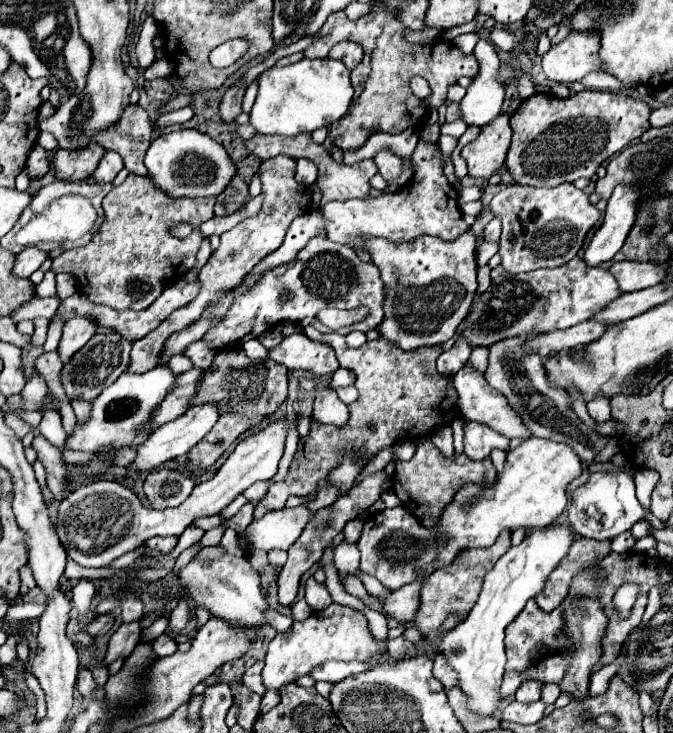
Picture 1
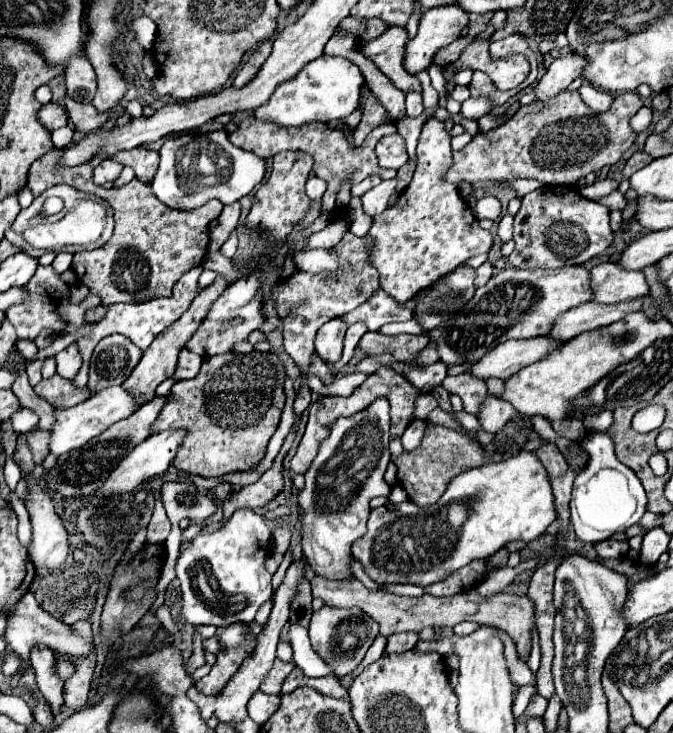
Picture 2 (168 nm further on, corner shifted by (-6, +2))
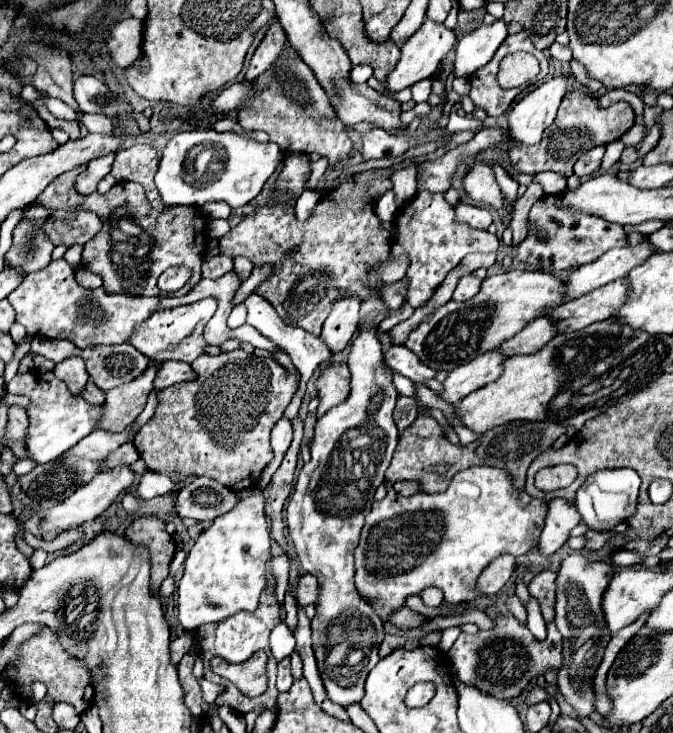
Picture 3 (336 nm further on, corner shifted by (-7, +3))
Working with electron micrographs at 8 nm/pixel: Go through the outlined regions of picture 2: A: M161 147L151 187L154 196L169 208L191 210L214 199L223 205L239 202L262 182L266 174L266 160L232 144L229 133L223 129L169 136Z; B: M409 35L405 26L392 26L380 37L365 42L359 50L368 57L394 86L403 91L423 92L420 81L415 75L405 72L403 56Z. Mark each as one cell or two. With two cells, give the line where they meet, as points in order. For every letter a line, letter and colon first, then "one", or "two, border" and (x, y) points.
A: one
B: one

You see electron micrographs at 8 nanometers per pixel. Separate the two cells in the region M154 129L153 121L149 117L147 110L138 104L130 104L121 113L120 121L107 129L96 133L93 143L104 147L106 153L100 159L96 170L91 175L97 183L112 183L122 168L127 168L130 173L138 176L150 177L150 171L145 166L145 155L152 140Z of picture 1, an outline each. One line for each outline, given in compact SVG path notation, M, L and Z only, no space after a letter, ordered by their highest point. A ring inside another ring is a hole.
M130 104L121 113L120 121L96 133L93 143L120 154L124 167L130 173L150 177L144 159L152 140L153 129L153 121L147 110L138 104Z
M107 150L91 175L97 183L112 183L120 170L124 168L122 156L113 150Z

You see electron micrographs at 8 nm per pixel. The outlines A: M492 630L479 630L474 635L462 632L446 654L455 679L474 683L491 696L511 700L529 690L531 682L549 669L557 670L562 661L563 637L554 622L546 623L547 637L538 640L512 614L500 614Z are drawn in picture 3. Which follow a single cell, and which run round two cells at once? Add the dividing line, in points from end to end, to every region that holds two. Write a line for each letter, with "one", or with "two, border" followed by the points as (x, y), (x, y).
A: one

